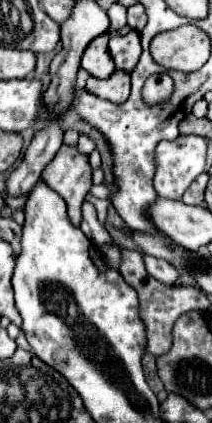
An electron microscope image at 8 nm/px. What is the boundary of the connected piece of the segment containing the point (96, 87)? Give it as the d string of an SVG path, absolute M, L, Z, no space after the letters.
M115 71L109 79L89 77L87 79L87 91L91 91L93 95L97 95L99 99L107 99L111 103L125 103L127 95L131 91L129 73Z

